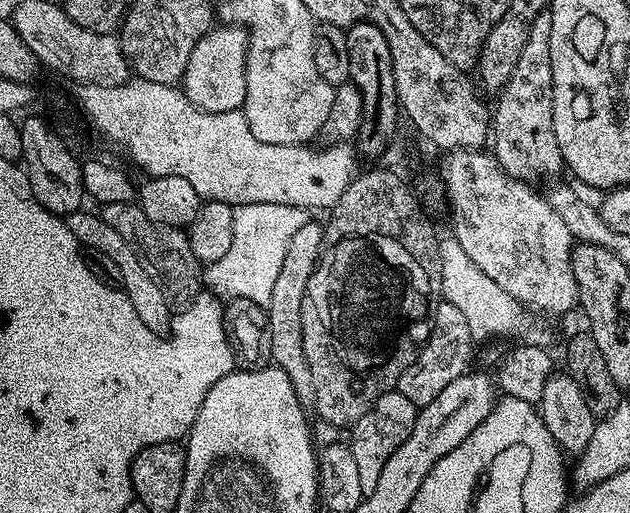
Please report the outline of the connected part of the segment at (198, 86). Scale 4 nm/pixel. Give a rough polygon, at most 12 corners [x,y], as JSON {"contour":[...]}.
{"contour":[[207,32],[181,90],[209,113],[245,101],[247,33]]}

